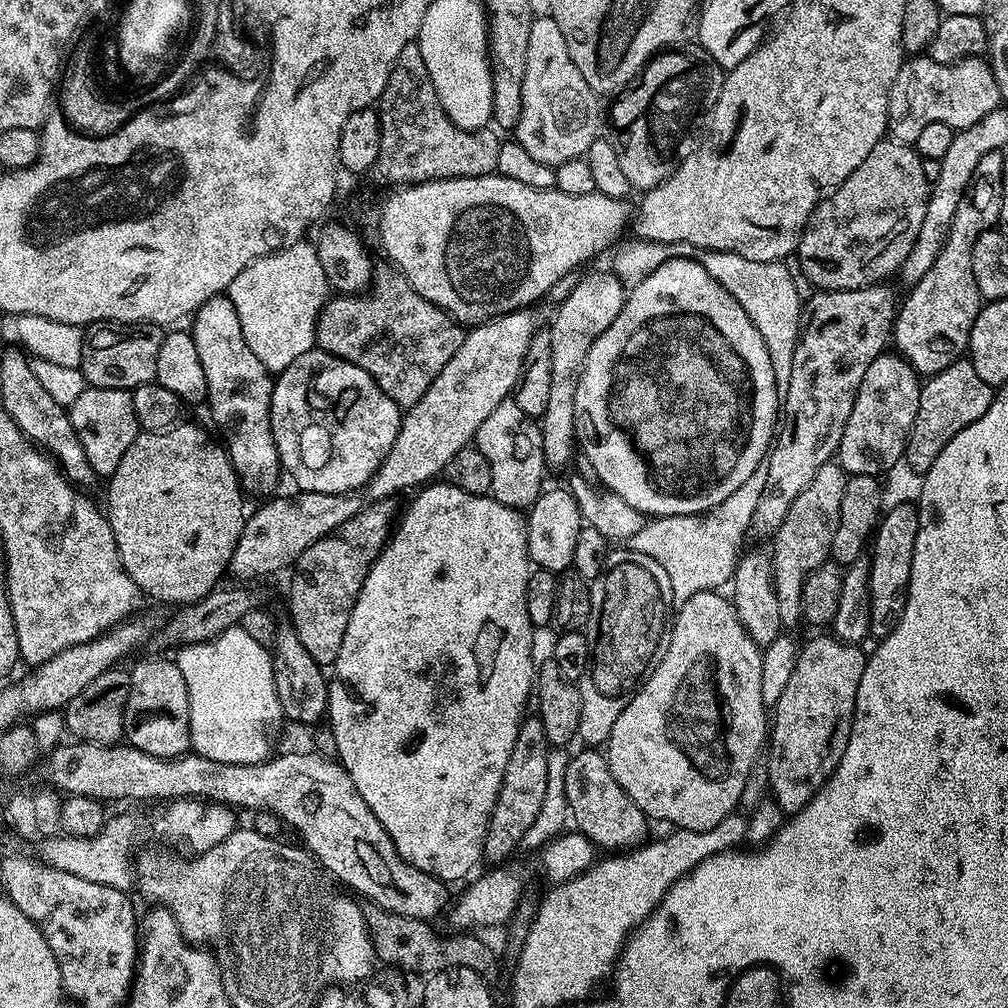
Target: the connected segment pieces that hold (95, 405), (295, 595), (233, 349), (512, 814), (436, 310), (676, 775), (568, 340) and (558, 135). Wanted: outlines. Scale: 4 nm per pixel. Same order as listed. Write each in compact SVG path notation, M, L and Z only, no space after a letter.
M85 387L84 392L78 394L78 398L74 398L74 402L68 408L68 417L78 434L78 442L82 442L82 450L86 450L86 458L90 462L90 466L100 478L111 478L114 470L118 470L118 462L122 458L122 454L126 454L126 450L130 450L130 442L134 442L134 438L142 431L138 418L134 414L131 391L126 388Z
M395 499L377 500L364 506L358 514L329 536L323 536L296 559L291 569L292 585L288 588L288 612L292 628L306 646L306 654L322 666L335 665L346 626L368 567L378 558L390 539L398 516Z
M228 295L215 296L210 298L202 305L200 309L191 317L190 331L194 338L194 347L198 350L198 358L202 361L202 371L206 373L206 390L208 391L208 398L206 401L207 407L212 407L212 420L218 427L224 431L222 443L232 460L232 469L236 472L236 479L240 481L240 487L249 497L262 496L261 498L268 498L276 491L275 488L280 484L280 476L282 477L282 469L280 467L280 455L276 449L274 442L274 434L270 426L270 402L272 401L272 386L274 383L273 373L266 370L266 366L262 366L262 362L258 362L258 358L254 358L254 350L250 350L250 346L246 346L246 338L242 338L242 324L238 322L238 310L234 310L234 302L230 302Z
M525 715L514 750L510 750L510 762L506 762L506 774L502 774L502 786L486 830L483 859L489 860L489 865L500 866L511 861L508 859L518 852L524 832L530 830L534 818L538 818L538 810L542 810L542 802L546 799L546 762L549 755L550 745L539 715Z
M383 267L373 271L372 287L367 294L336 294L329 299L316 323L316 342L319 351L329 352L337 360L345 360L366 370L366 374L374 378L374 382L395 404L407 410L422 398L422 394L426 394L426 390L430 390L430 382L434 382L434 378L442 374L442 366L454 358L466 332L448 313L417 294L408 279L395 267Z
M704 591L694 594L684 605L678 608L672 621L672 637L668 643L666 654L658 662L656 669L648 676L648 681L637 690L634 698L618 714L618 722L614 722L614 730L610 730L610 738L606 745L606 755L610 774L614 774L614 782L626 790L629 798L637 804L648 817L649 821L665 820L672 824L673 829L686 832L705 832L714 830L722 818L733 815L739 809L739 799L742 788L746 785L747 775L756 760L761 759L762 749L770 736L770 712L762 702L762 658L764 657L761 645L750 638L750 634L742 626L731 599L727 595L719 596L719 591Z
M611 271L592 272L589 276L581 275L576 281L574 290L562 301L559 301L556 317L550 325L550 402L546 402L544 415L539 417L538 423L542 434L542 450L544 463L549 469L564 468L572 460L572 455L577 455L578 441L576 439L576 419L574 418L574 394L578 394L578 382L582 378L582 370L586 362L586 354L590 354L590 346L600 335L607 330L610 322L618 318L624 305L626 289L624 283Z
M551 14L537 15L530 26L530 38L526 42L526 74L522 76L522 114L514 129L514 139L525 148L537 162L553 166L562 162L587 157L590 146L598 138L600 128L600 104L598 93L578 74L570 50L566 50L566 38L558 30Z

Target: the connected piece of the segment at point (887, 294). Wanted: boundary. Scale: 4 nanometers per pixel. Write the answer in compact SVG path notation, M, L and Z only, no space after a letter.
M881 282L854 290L816 290L807 297L802 308L804 317L800 340L794 350L794 366L790 370L786 414L782 417L778 435L767 455L769 469L766 486L759 496L758 506L755 507L751 525L753 533L768 537L775 534L782 526L790 506L794 506L794 498L798 498L798 494L802 494L802 490L806 490L806 486L814 482L814 474L818 474L818 470L822 470L822 466L839 453L842 430L846 430L850 410L854 410L854 398L858 394L858 386L862 386L866 366L870 366L870 362L874 362L874 358L878 358L890 344L892 325L896 322L898 311L898 296L896 300L895 294L887 288L888 286L887 283Z

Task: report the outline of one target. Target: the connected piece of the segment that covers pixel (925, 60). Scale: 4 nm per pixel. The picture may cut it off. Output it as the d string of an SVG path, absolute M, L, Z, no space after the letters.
M927 54L915 55L905 59L904 65L898 70L898 78L894 78L892 89L888 95L888 131L887 135L898 144L915 145L918 134L922 134L925 126L930 122L946 122L953 130L974 126L986 114L1001 107L1000 87L994 82L992 69L983 59L959 60L956 64L939 64Z

